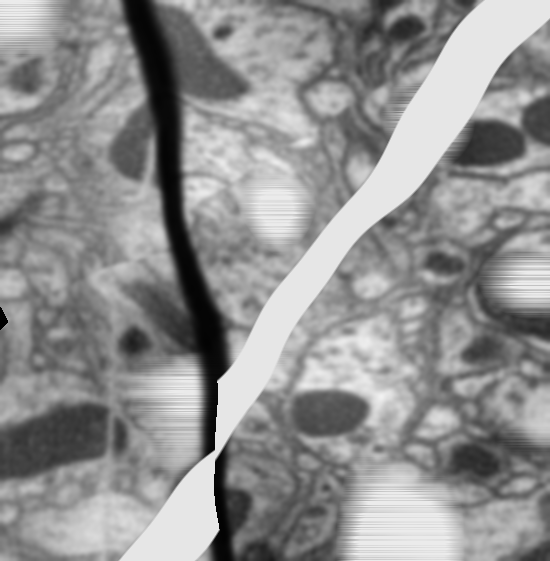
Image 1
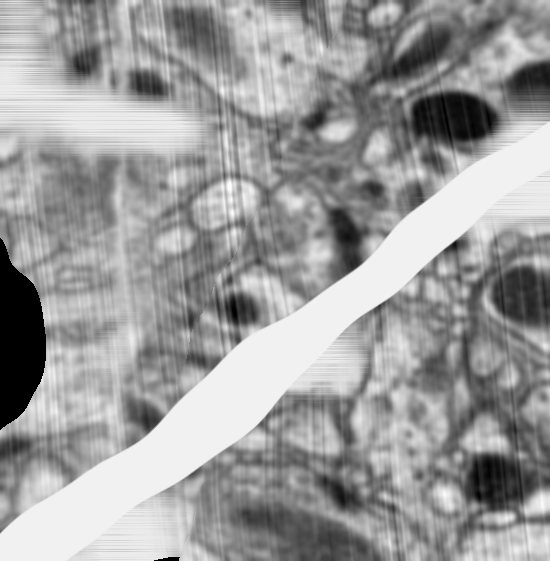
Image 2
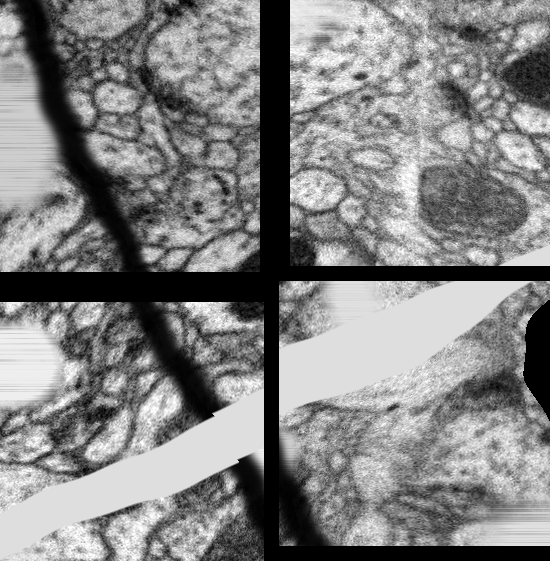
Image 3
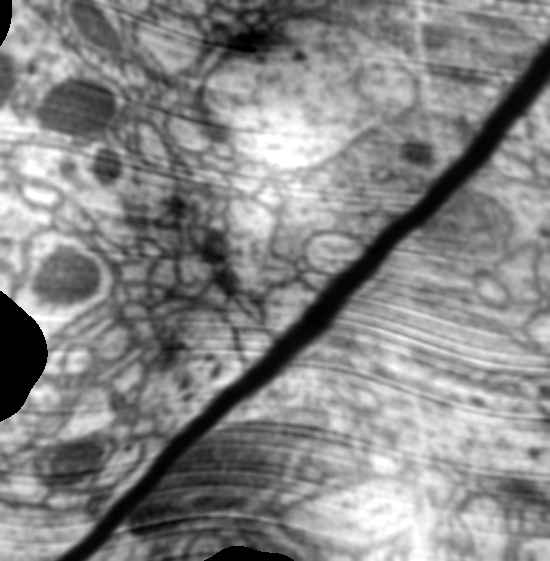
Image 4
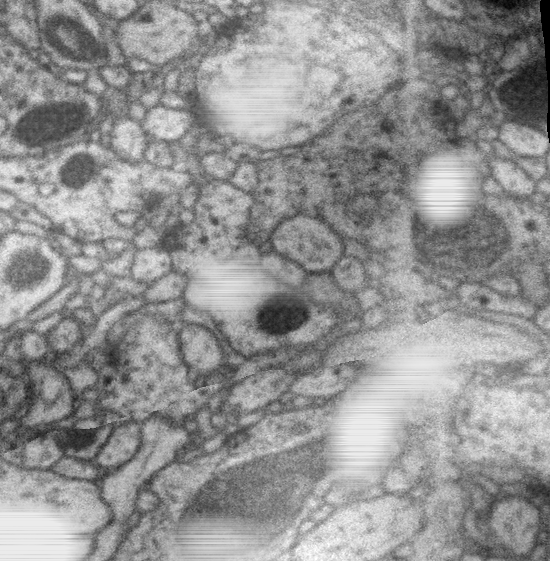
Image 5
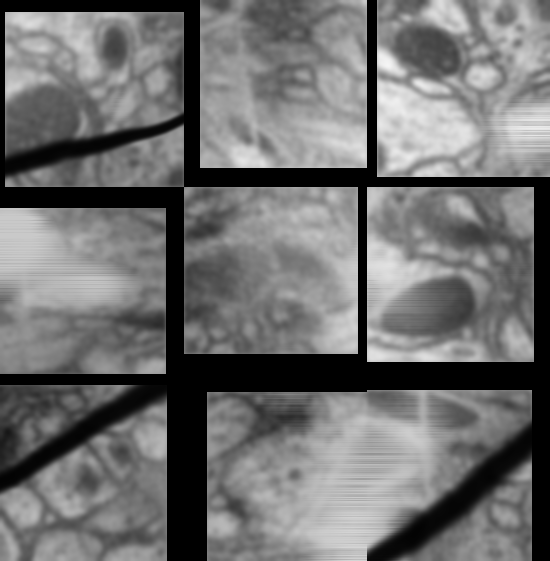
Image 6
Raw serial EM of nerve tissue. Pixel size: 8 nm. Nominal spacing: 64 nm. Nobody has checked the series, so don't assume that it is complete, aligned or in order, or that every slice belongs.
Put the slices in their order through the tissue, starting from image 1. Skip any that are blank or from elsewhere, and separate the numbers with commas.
1, 6, 2, 4, 5, 3

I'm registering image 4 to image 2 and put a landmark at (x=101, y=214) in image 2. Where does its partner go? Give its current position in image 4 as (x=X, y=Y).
(x=432, y=232)

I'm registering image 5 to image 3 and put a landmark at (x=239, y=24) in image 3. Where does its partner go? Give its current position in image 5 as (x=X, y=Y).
(x=282, y=42)

